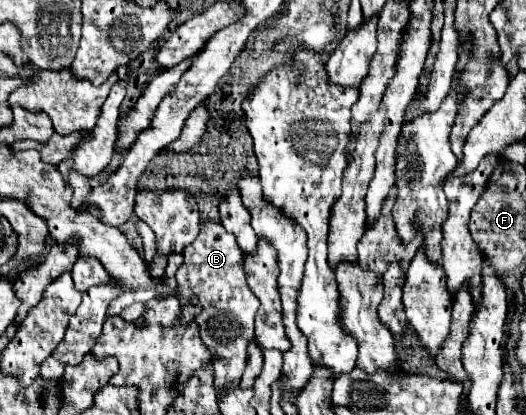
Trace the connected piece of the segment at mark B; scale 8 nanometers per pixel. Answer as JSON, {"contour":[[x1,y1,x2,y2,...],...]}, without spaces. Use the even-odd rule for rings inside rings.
{"contour":[[206,221,194,243,184,249,184,263,176,273,178,289,182,299,198,295,202,313,196,315,202,341,216,351,218,361,214,361,214,387,218,397,226,395,230,387,240,383,242,371,246,367,246,347,254,339,254,317,260,307,258,297,250,291,246,283,246,273,242,267,244,253,240,251,232,233,214,221]]}

